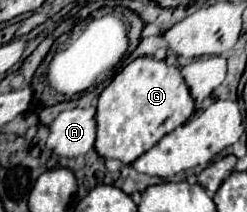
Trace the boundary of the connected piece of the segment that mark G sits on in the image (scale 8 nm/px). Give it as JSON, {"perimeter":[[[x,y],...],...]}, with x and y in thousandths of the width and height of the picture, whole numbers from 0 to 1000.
{"perimeter":[[[547,274],[522,292],[457,377],[449,396],[409,434],[393,481],[393,660],[385,660],[385,717],[409,745],[466,745],[498,774],[547,764],[571,726],[587,726],[603,698],[619,698],[668,632],[757,575],[757,557],[789,528],[781,462],[765,443],[765,415],[725,340],[725,321],[684,311],[668,283],[628,274]]]}

